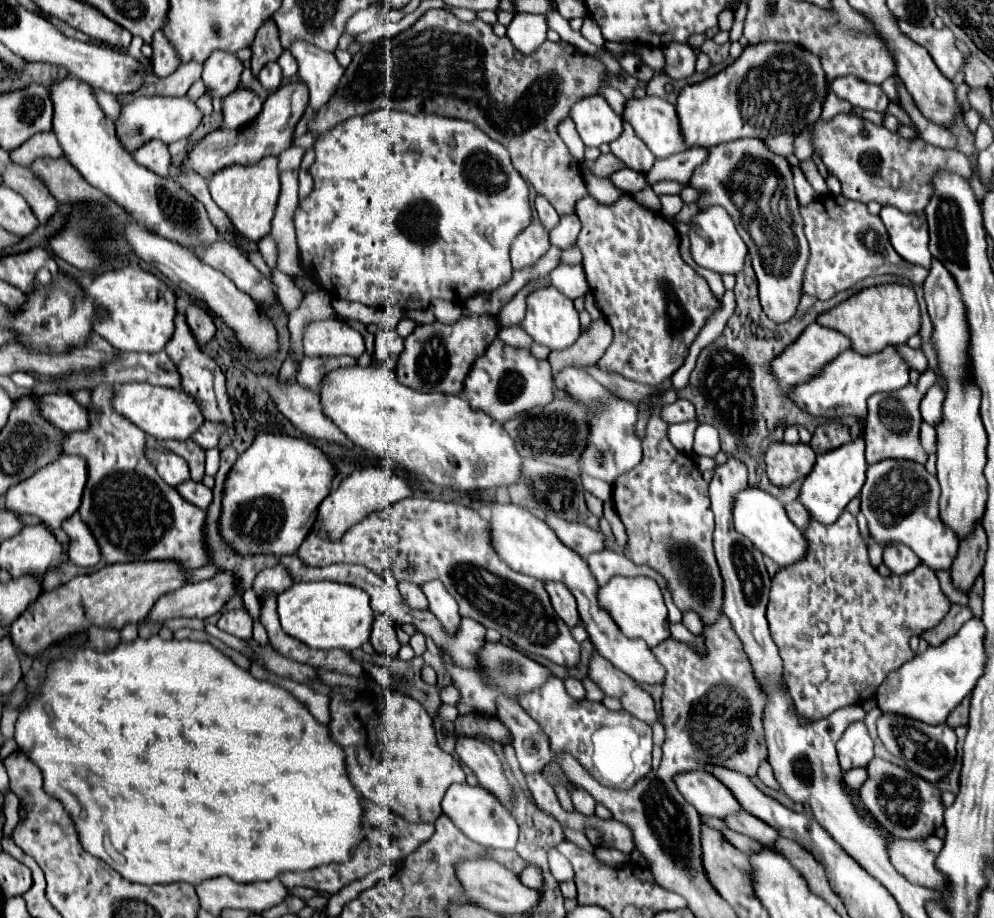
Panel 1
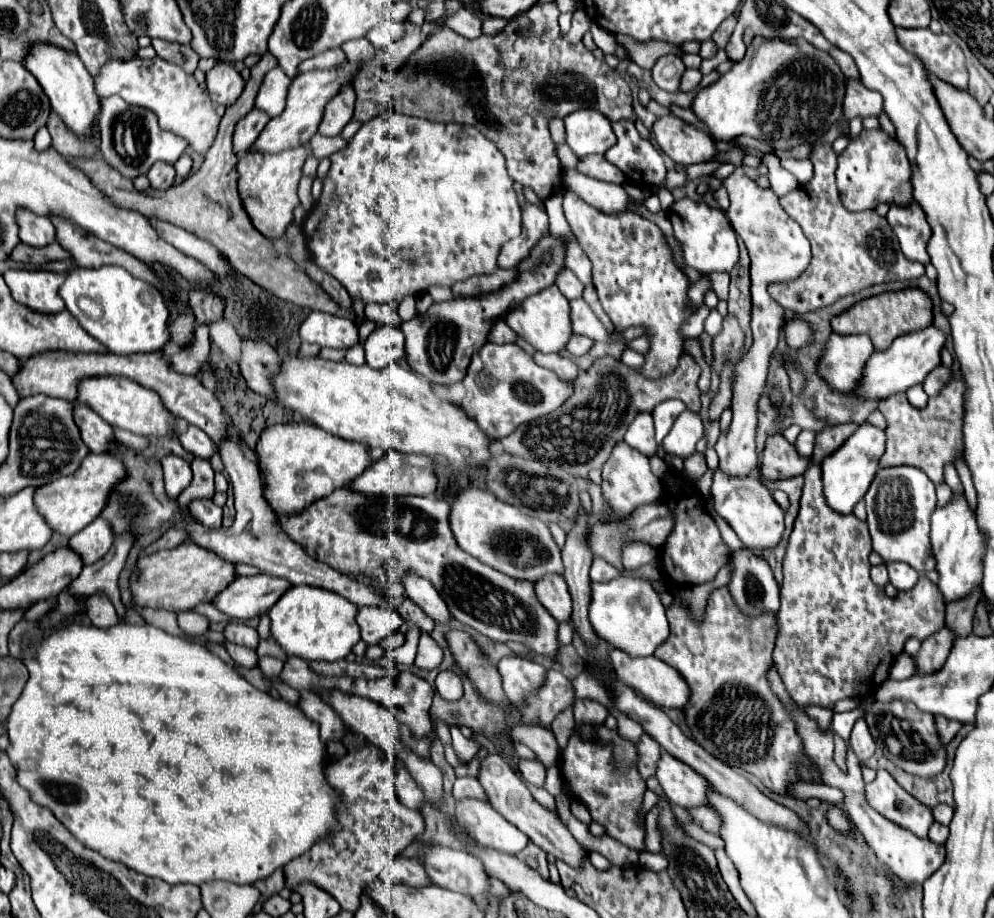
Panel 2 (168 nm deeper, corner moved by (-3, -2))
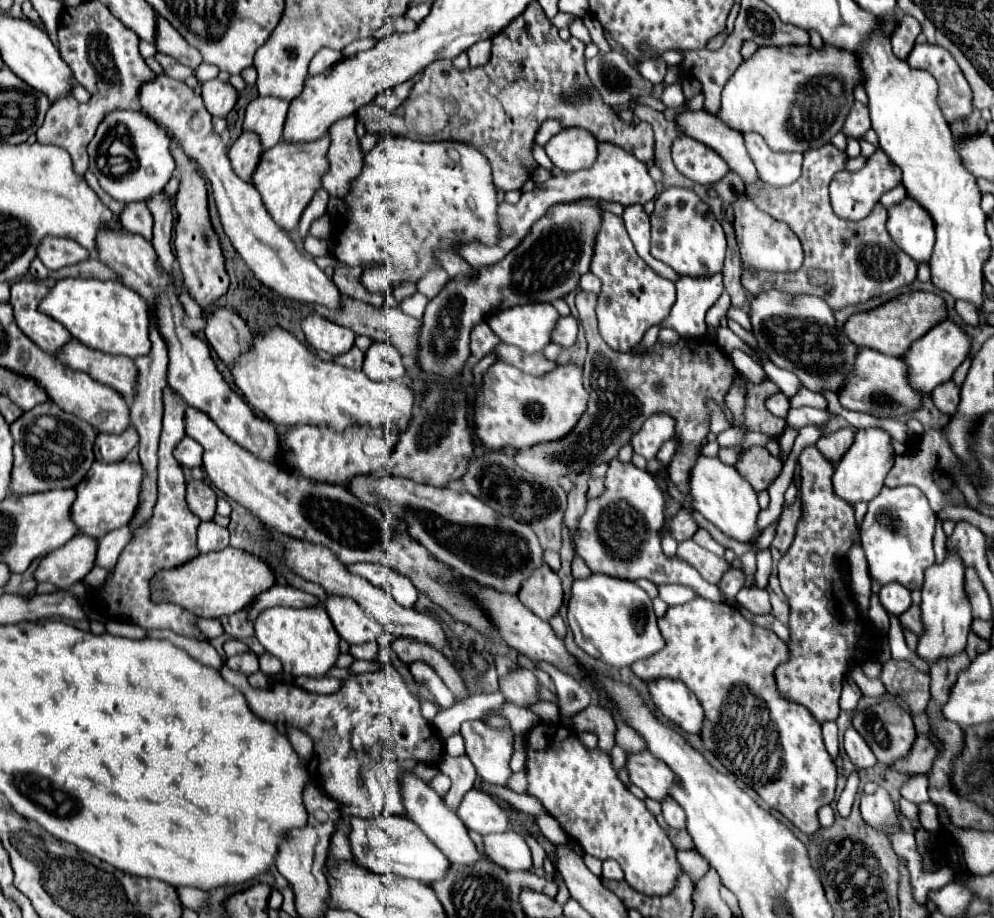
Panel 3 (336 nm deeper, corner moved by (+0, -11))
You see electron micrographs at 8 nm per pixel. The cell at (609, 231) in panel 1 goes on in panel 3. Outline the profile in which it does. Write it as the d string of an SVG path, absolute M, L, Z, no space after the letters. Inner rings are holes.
M608 211L602 213L602 225L600 225L600 233L596 239L596 249L594 249L594 257L592 257L592 265L590 271L602 281L602 293L598 295L598 327L600 327L600 335L606 341L606 345L610 345L614 351L622 351L628 353L632 351L644 337L644 333L652 327L662 323L662 319L666 319L666 315L670 313L674 299L676 299L676 287L672 281L660 277L658 273L654 273L634 251L634 245L626 233L624 221L622 217L616 217Z

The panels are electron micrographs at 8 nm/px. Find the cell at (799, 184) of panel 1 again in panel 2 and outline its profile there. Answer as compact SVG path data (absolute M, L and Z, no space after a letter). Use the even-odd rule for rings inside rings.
M763 154L763 162L768 169L769 185L772 190L775 190L775 194L780 198L797 190L799 182L797 178L793 178L793 174L789 174L781 164L779 164L779 158L777 156L769 156L769 154Z

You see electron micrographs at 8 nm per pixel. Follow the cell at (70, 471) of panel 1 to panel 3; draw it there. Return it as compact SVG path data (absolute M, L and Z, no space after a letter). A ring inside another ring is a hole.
M94 461L88 475L76 485L78 497L72 505L72 521L78 523L82 533L86 533L94 539L100 539L102 535L106 535L118 527L130 525L130 521L136 515L138 503L140 503L142 479L144 479L144 469L140 463Z

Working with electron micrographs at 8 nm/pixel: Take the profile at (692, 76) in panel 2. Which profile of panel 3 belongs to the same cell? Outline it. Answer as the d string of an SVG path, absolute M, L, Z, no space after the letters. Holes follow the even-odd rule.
M676 81L676 83L664 83L664 91L662 91L660 101L662 101L664 107L668 107L668 109L680 109L680 107L686 103L680 81Z

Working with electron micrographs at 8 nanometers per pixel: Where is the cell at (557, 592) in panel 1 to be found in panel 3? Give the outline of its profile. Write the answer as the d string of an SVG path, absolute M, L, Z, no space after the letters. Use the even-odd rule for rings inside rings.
M544 563L542 567L538 567L538 571L534 571L520 587L518 599L530 607L530 611L534 615L538 615L540 619L550 619L552 615L558 613L560 605L562 605L562 585L558 575Z

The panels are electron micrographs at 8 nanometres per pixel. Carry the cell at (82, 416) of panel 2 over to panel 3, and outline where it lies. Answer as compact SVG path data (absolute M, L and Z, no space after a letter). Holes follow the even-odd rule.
M130 425L122 435L106 435L98 433L96 447L100 451L100 461L114 463L126 459L126 455L138 445L138 433Z

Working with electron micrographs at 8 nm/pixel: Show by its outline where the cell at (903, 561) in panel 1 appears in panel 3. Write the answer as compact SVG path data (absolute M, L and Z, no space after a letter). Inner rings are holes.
M888 583L878 593L882 607L890 613L900 617L910 607L910 591L898 583Z

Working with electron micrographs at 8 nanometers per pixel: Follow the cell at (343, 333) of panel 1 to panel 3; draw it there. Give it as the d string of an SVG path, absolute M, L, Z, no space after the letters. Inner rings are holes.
M310 313L308 317L304 317L300 325L306 335L308 345L314 347L316 351L342 355L342 353L350 351L350 347L354 345L356 335L350 329L340 327L340 325L320 317L318 313Z

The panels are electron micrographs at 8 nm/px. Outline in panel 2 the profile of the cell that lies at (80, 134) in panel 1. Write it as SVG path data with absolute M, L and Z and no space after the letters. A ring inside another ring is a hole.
M33 44L31 54L23 60L23 64L39 80L41 88L45 90L51 102L51 108L59 114L65 126L69 126L69 130L73 130L73 134L77 134L83 140L89 140L89 142L95 140L99 136L97 122L99 122L101 102L93 90L93 78L83 66L83 62L79 60L79 56L49 44Z

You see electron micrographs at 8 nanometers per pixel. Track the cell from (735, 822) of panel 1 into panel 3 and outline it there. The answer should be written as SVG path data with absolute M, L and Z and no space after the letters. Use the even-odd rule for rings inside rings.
M670 797L662 799L662 815L670 827L674 827L674 829L686 827L686 815L684 815L682 807L678 803L674 803L674 799L670 799Z

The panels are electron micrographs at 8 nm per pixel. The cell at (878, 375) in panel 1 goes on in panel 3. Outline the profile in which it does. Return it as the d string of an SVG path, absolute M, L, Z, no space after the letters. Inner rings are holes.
M954 319L940 321L924 337L912 343L910 351L902 357L910 371L910 383L920 391L930 393L940 383L946 383L952 379L952 373L956 371L956 367L970 355L970 347L972 347L970 335Z

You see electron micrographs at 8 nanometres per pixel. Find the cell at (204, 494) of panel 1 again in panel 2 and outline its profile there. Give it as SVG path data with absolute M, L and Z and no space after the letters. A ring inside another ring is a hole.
M209 498L191 500L189 502L189 512L205 526L221 526L223 510L219 506L215 506L213 500L209 500Z

